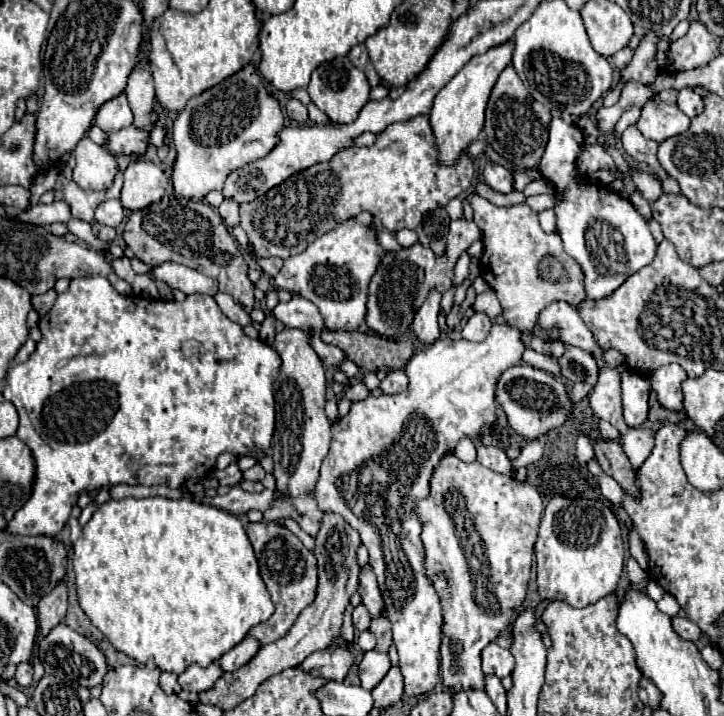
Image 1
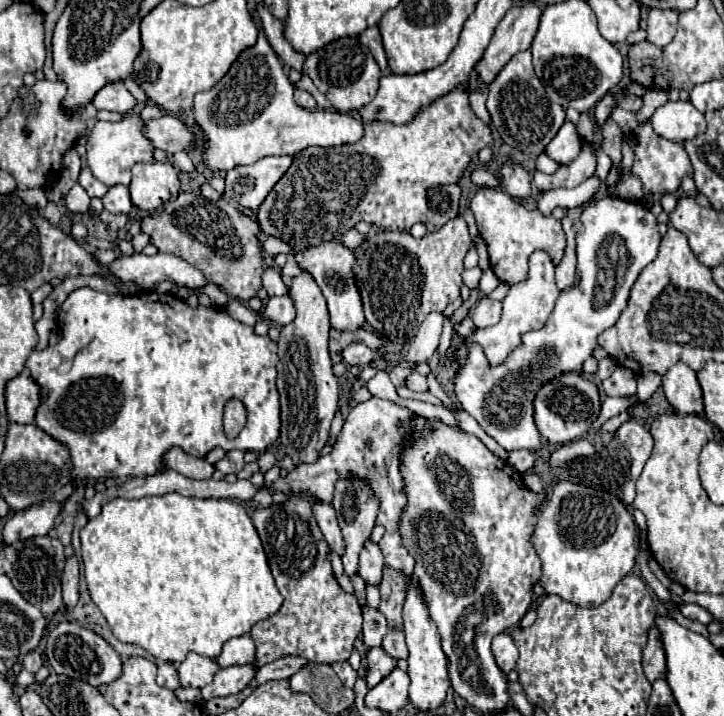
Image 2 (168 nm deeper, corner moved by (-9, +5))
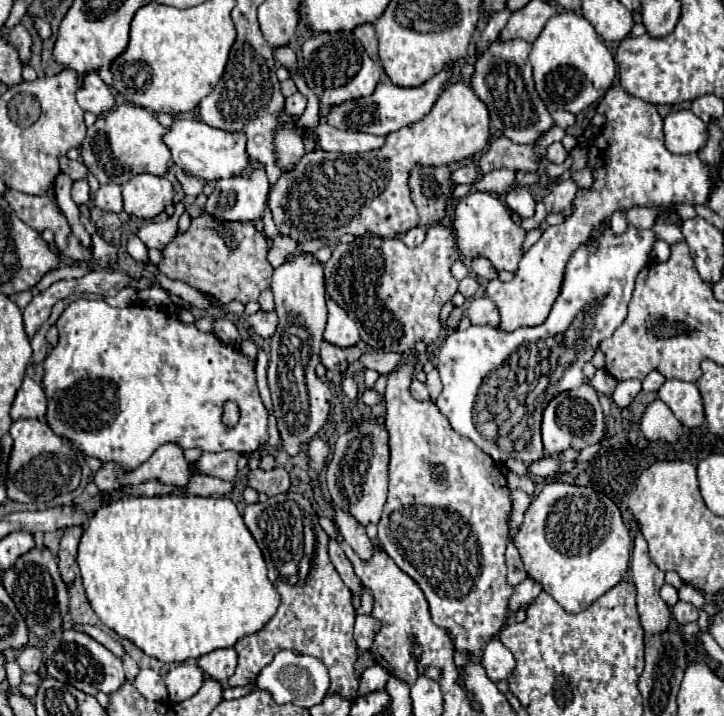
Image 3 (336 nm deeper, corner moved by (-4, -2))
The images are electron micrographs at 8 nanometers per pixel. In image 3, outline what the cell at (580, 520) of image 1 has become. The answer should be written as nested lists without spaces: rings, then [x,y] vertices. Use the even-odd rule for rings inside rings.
[[[550,482],[532,498],[532,504],[524,514],[524,522],[514,536],[514,546],[520,552],[528,576],[534,578],[566,612],[574,614],[586,610],[596,598],[616,586],[626,574],[630,560],[630,532],[618,506],[594,488],[564,482]]]

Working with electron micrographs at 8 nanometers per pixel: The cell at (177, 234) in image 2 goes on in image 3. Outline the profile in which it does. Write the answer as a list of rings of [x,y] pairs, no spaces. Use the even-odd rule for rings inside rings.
[[[206,214],[192,220],[186,234],[178,234],[164,250],[164,260],[158,264],[170,280],[180,280],[194,290],[216,298],[220,304],[238,300],[242,304],[258,300],[262,290],[270,288],[272,264],[266,260],[268,240],[254,228],[252,222],[220,222]]]

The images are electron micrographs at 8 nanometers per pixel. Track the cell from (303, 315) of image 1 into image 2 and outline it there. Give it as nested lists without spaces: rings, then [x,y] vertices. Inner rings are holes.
[[[291,295],[271,297],[265,305],[265,317],[277,325],[289,325],[295,319],[295,305],[291,301]]]

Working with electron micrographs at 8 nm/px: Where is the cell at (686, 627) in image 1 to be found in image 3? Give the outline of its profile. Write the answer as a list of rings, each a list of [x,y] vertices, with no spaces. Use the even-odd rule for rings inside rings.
[[[678,600],[676,606],[672,608],[672,614],[674,618],[680,622],[680,624],[686,624],[686,622],[696,622],[698,620],[698,608],[688,604],[688,602],[682,602]]]

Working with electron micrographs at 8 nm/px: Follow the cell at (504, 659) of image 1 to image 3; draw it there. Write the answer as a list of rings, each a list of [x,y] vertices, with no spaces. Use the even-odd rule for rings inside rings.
[[[492,638],[482,652],[482,666],[486,670],[486,676],[492,682],[498,682],[512,674],[516,662],[512,652],[498,638]]]

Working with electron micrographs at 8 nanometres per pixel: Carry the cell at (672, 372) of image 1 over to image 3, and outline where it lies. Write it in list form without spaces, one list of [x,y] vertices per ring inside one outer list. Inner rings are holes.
[[[666,380],[664,386],[658,390],[658,396],[670,406],[674,416],[684,426],[688,428],[702,426],[704,408],[696,384],[682,382],[682,380]]]

